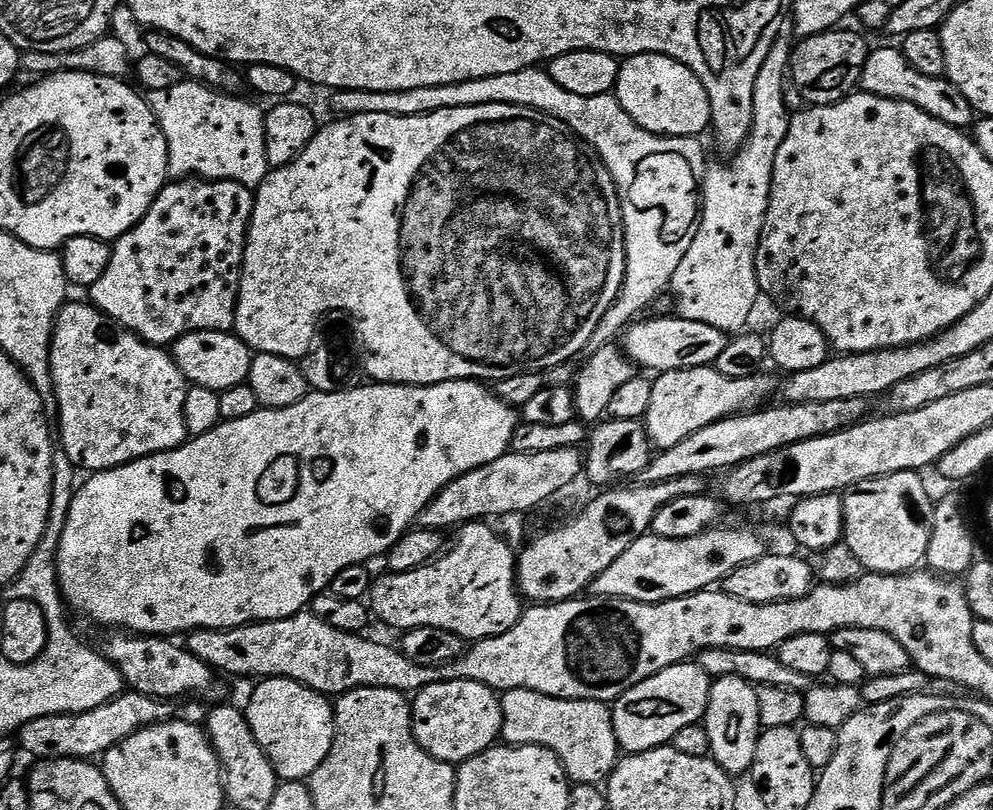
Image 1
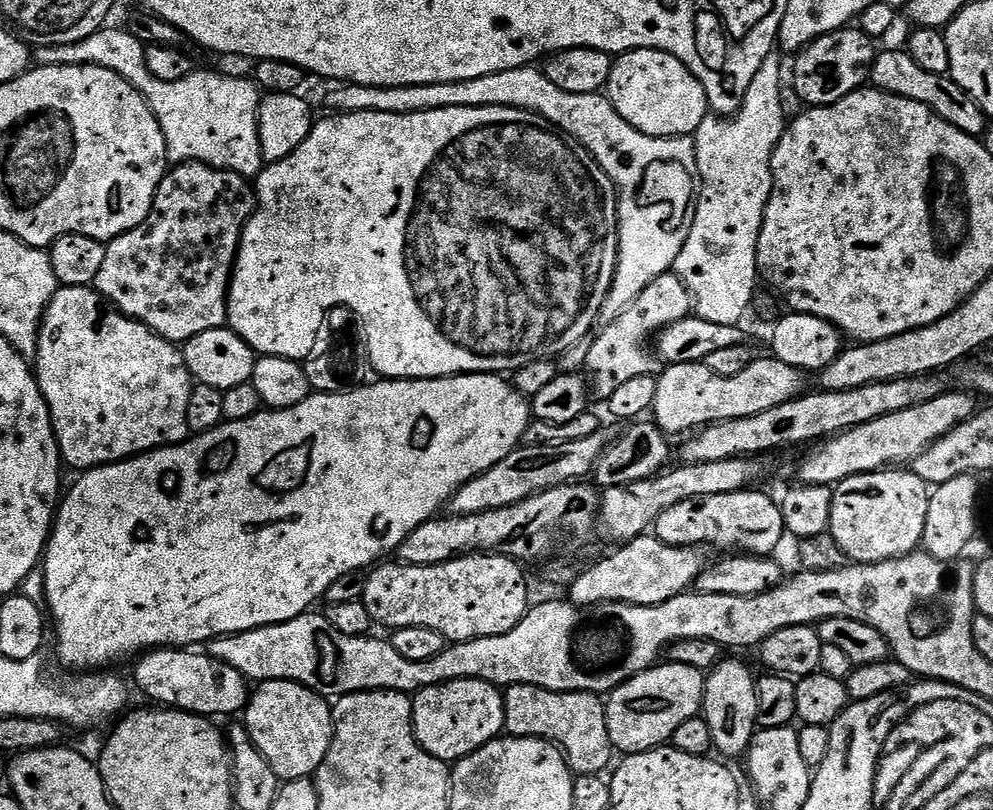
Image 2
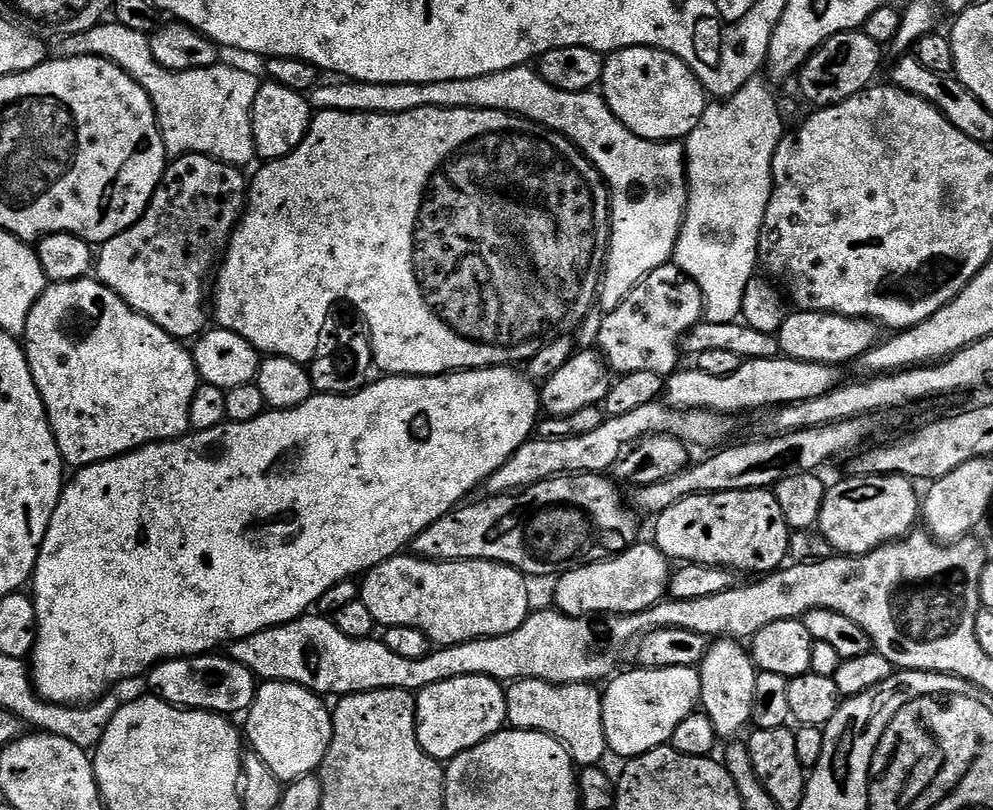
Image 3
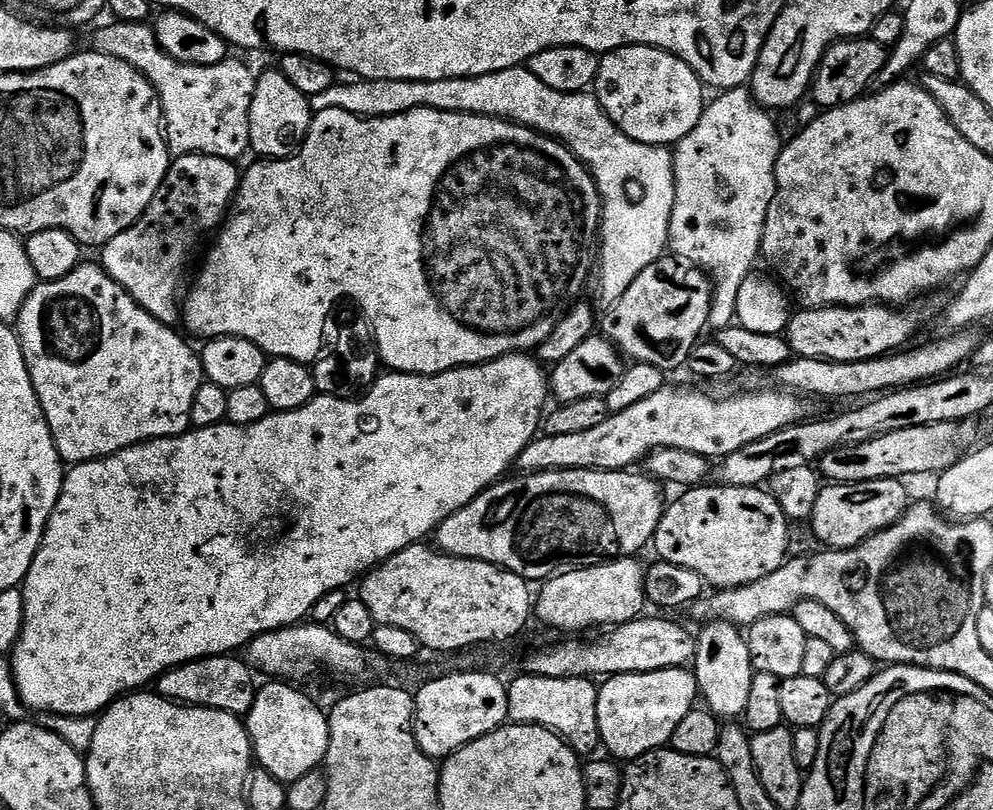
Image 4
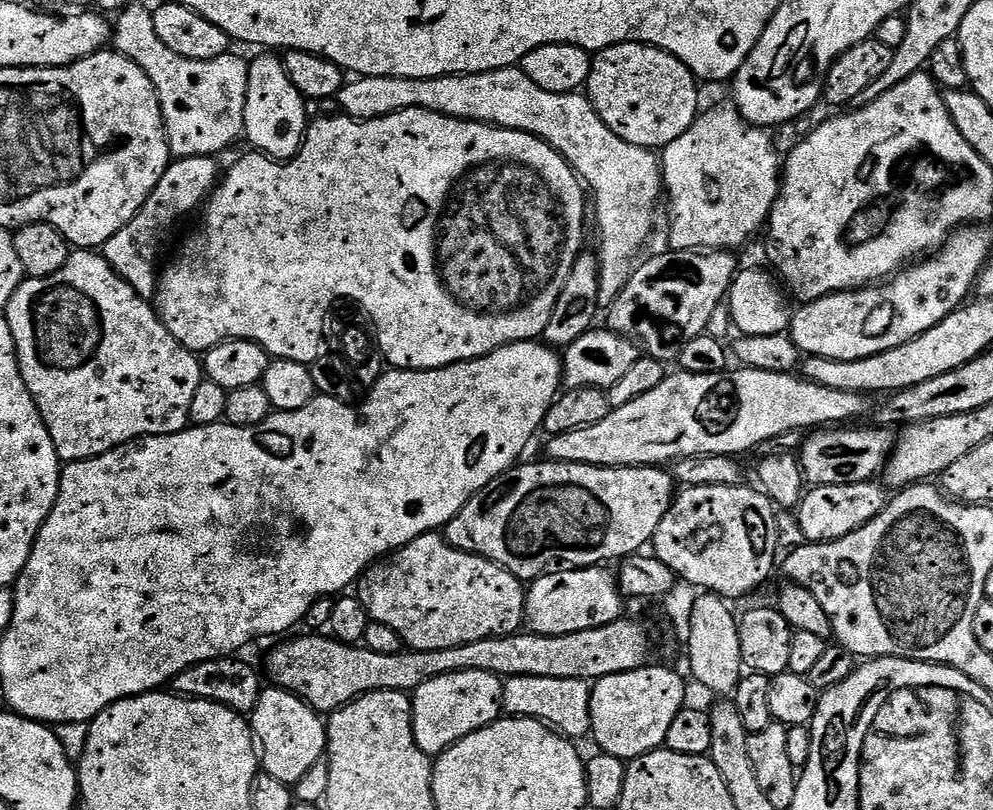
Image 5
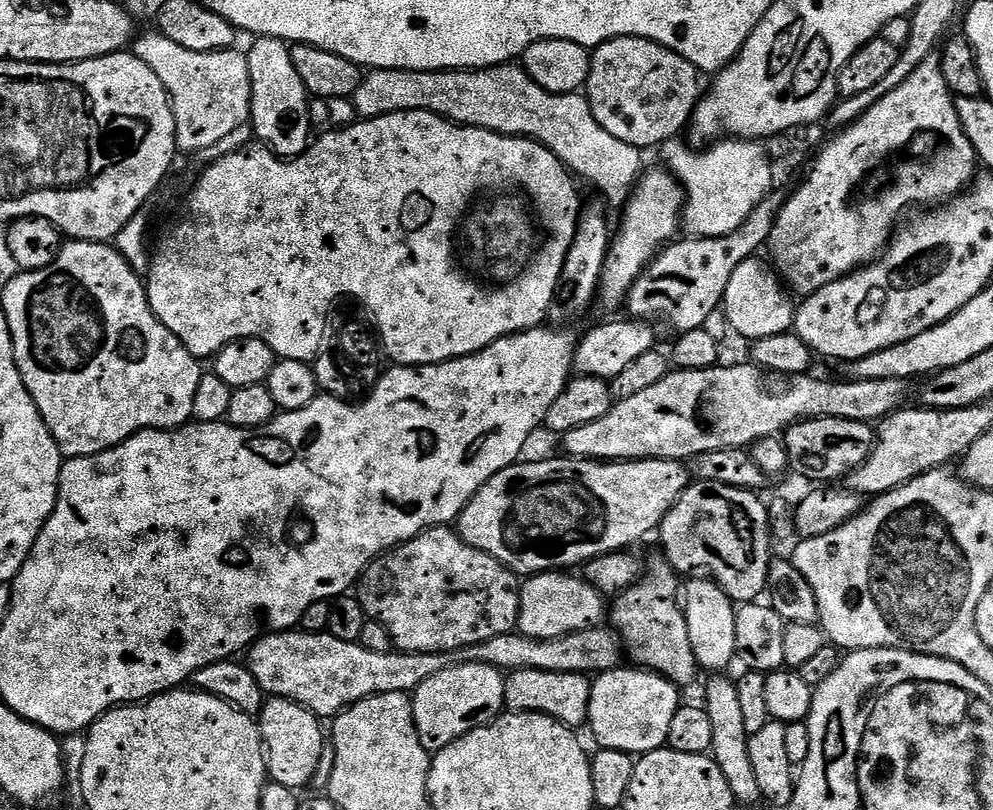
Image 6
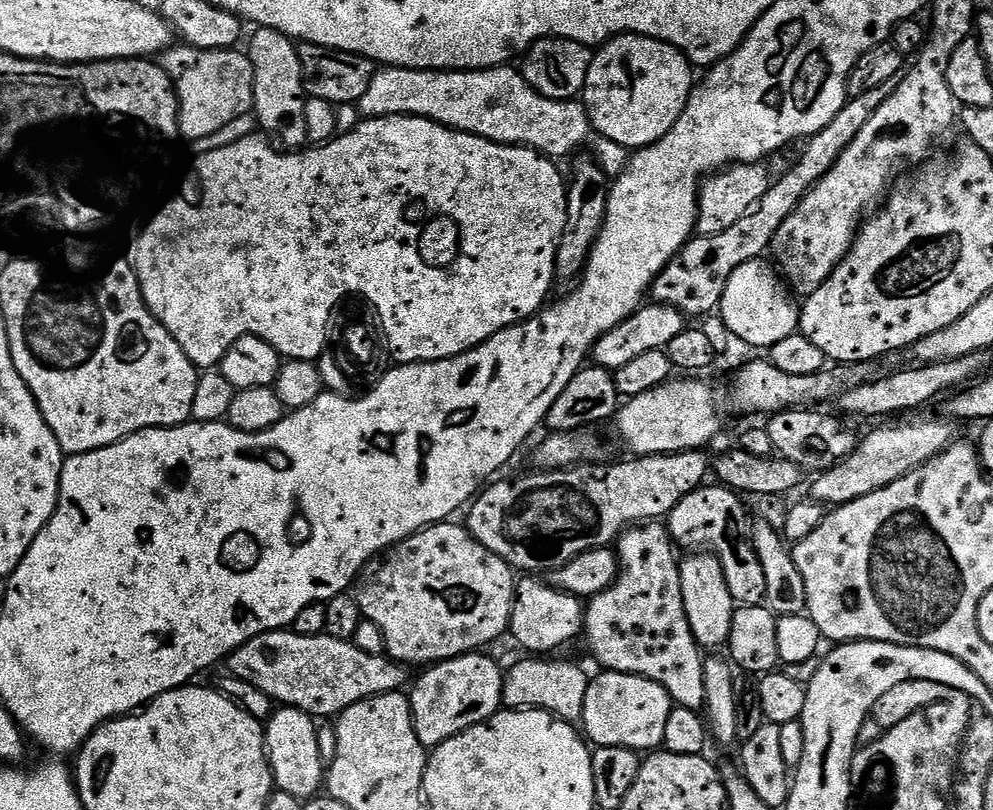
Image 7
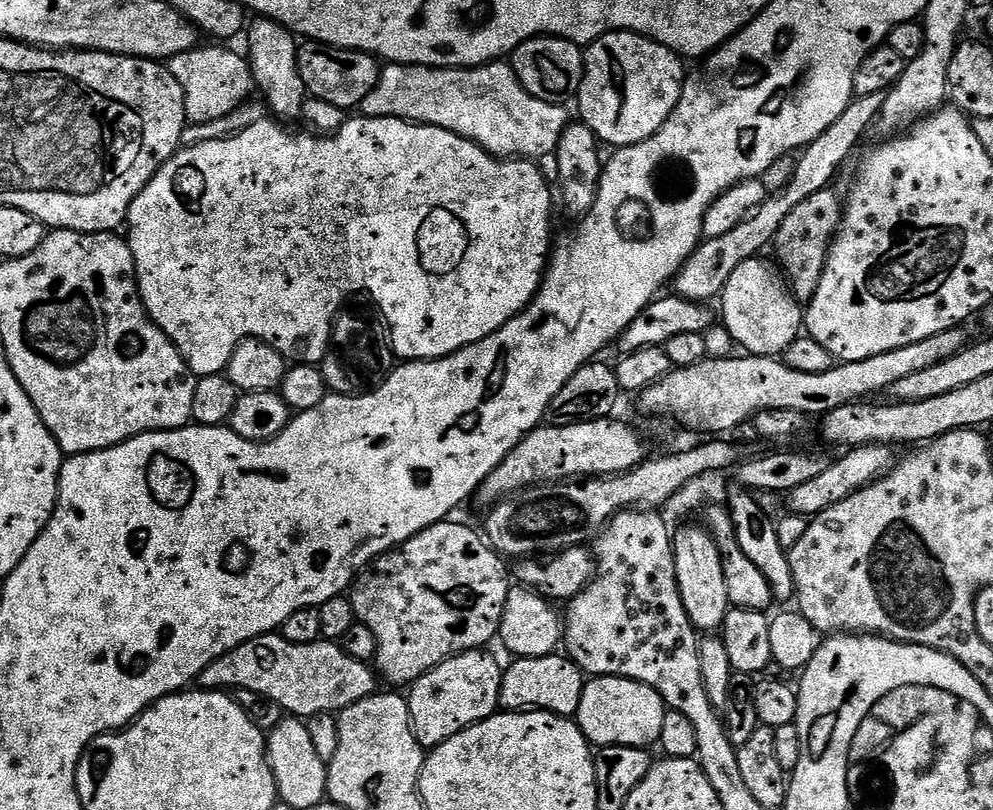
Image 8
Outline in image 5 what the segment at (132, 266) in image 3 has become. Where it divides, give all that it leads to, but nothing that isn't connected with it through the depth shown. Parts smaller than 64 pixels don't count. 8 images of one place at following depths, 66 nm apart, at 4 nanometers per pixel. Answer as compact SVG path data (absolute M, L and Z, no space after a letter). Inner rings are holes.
M182 156L173 159L168 169L158 178L158 186L150 190L150 198L110 238L103 246L102 254L110 262L110 266L123 280L130 282L138 295L145 298L155 297L162 271L160 255L164 252L164 243L172 236L172 231L183 222L187 216L201 211L207 204L212 191L222 176L222 168L216 165L217 161L210 156ZM160 264L160 265L159 265Z

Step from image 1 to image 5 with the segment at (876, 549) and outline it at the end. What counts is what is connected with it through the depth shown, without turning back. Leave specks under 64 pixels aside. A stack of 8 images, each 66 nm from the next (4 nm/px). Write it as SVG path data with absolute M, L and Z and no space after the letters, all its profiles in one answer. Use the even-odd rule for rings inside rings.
M875 481L848 483L842 486L815 485L802 496L796 515L807 543L828 543L845 537L866 522L872 521L887 501L887 491Z

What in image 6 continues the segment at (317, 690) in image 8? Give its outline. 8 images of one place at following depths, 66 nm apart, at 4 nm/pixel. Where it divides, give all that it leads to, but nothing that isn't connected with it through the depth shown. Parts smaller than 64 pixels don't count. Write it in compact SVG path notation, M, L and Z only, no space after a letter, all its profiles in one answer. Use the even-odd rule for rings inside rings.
M601 626L549 640L535 640L513 630L453 652L393 650L374 654L374 650L366 650L359 642L342 642L342 638L329 636L327 631L289 630L261 636L247 649L246 663L258 686L269 697L292 700L321 718L335 718L368 696L387 692L411 694L426 678L434 678L434 674L442 674L442 670L459 664L485 664L505 674L518 670L550 670L554 674L579 676L608 672L621 667L622 645L615 632Z

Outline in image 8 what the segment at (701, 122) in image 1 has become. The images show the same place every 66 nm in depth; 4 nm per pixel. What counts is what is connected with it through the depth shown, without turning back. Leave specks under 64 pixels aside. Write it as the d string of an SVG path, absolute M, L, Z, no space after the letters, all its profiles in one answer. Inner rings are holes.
M623 30L604 33L587 45L584 52L584 77L578 93L579 119L586 126L590 126L590 130L594 130L597 140L605 145L612 144L613 149L625 148L650 138L668 121L674 106L678 106L678 98L686 79L684 64L681 57L649 36Z

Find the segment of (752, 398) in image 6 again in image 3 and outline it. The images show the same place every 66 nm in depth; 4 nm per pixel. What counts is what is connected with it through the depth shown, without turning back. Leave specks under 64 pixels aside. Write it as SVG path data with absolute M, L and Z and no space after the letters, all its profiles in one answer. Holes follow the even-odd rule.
M657 402L642 406L631 414L609 416L602 422L602 426L598 426L598 430L590 430L590 434L561 440L530 438L507 462L494 470L494 474L486 482L486 492L488 496L506 496L555 476L607 473L627 445L635 444L637 440L652 436L655 432L664 436L676 436L688 446L697 444L700 448L708 448L704 450L712 450L729 439L727 436L732 432L732 424L728 420L731 419L727 415L718 412L681 410L668 407L667 403Z

